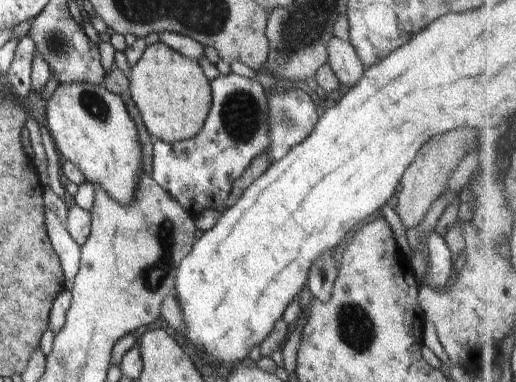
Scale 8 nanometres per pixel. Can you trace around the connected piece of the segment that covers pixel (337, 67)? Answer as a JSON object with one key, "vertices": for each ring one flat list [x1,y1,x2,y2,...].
{"vertices":[[333,37,327,45,330,67,341,87,352,89,362,79,365,65,348,43]]}

